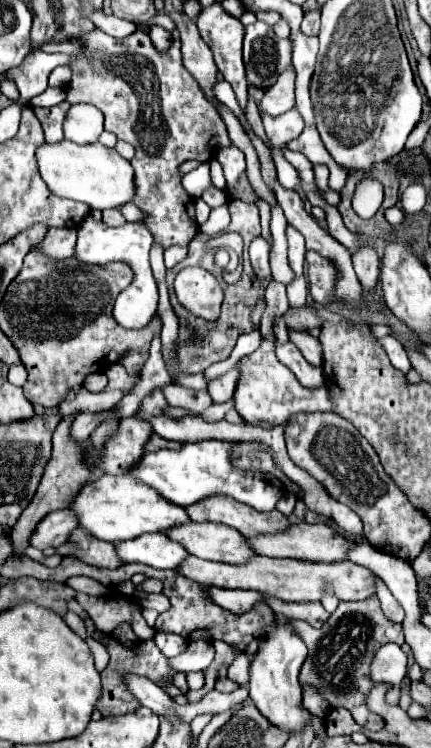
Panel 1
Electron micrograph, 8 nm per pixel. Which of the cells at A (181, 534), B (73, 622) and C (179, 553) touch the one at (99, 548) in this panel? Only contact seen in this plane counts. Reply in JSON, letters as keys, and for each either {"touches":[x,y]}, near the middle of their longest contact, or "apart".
{"A":"apart","B":"apart","C":{"touches":[117,554]}}

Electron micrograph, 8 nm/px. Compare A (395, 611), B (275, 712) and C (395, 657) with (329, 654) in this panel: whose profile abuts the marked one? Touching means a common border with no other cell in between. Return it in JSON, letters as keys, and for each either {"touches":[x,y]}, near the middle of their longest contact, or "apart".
{"A":{"touches":[384,612]},"B":{"touches":[306,654]},"C":{"touches":[373,657]}}

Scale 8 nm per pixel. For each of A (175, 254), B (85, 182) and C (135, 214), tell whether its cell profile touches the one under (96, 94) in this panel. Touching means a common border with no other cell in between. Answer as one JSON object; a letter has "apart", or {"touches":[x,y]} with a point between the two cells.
{"A":{"touches":[176,244]},"B":{"touches":[133,180]},"C":{"touches":[140,209]}}

